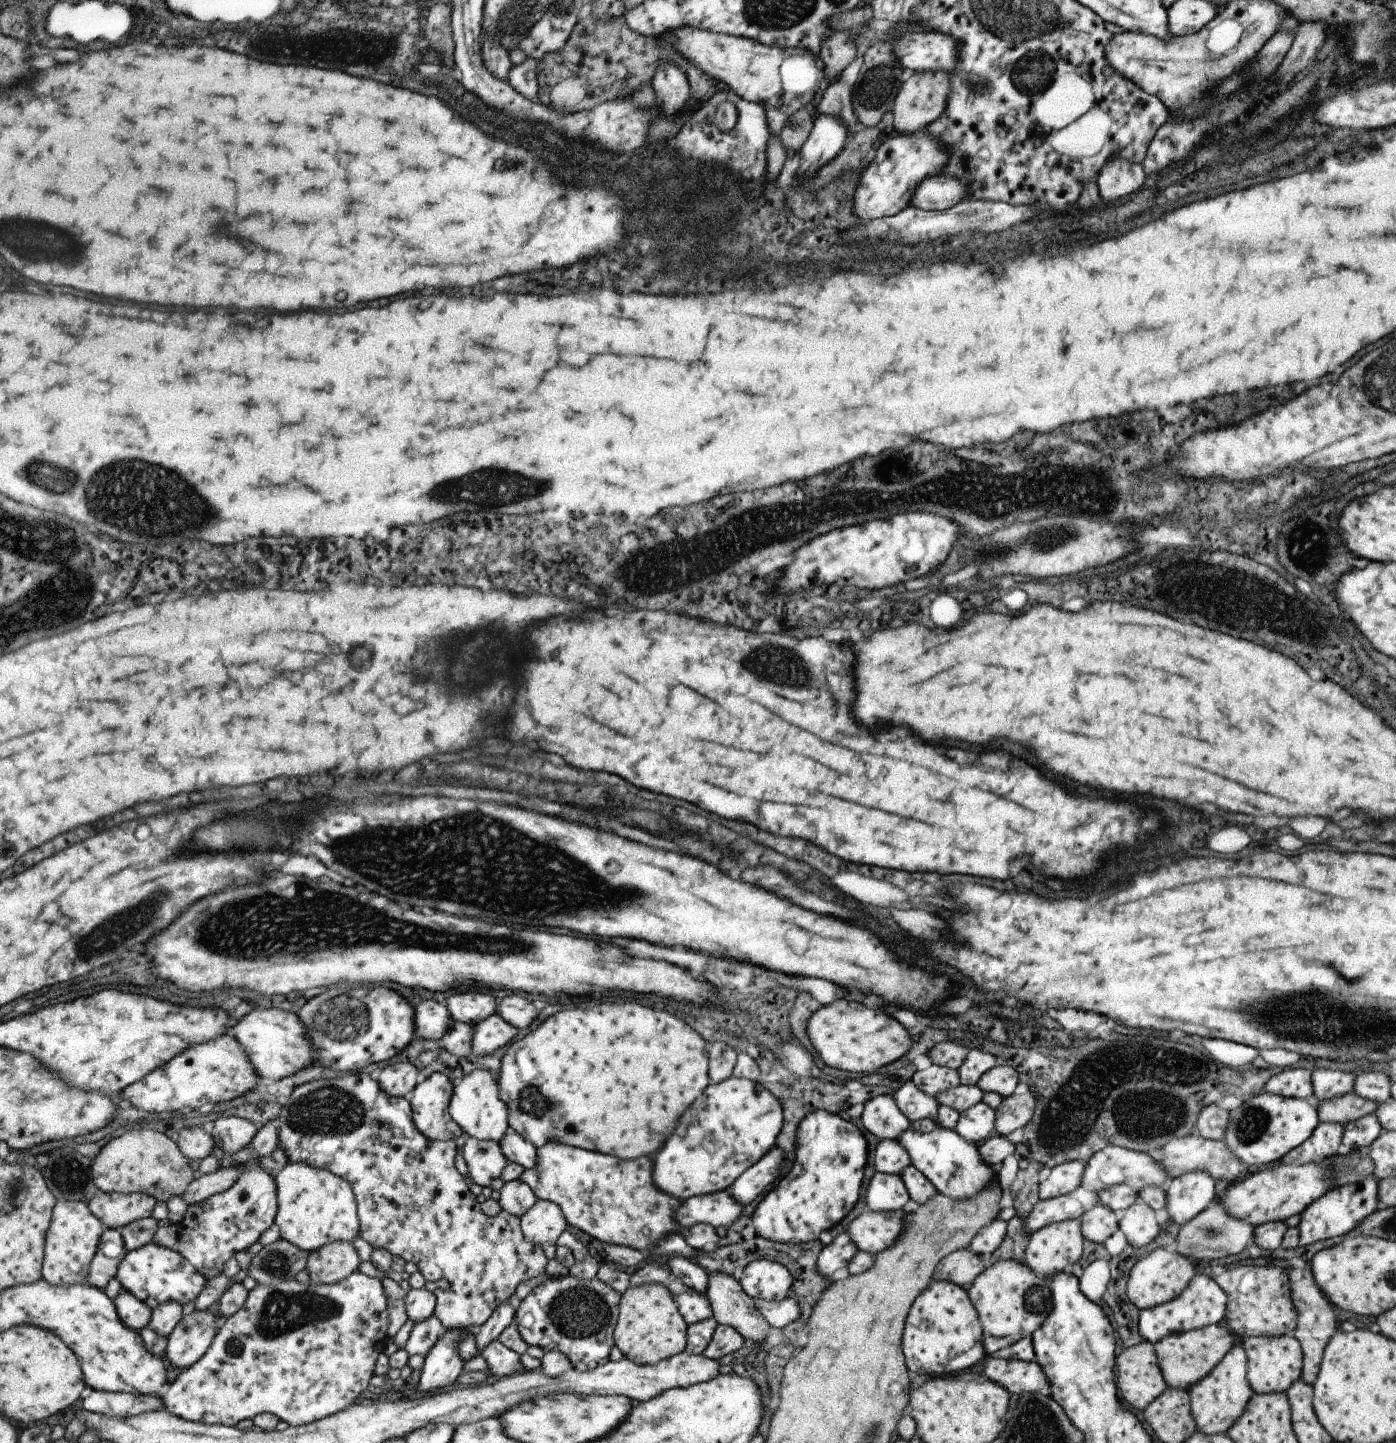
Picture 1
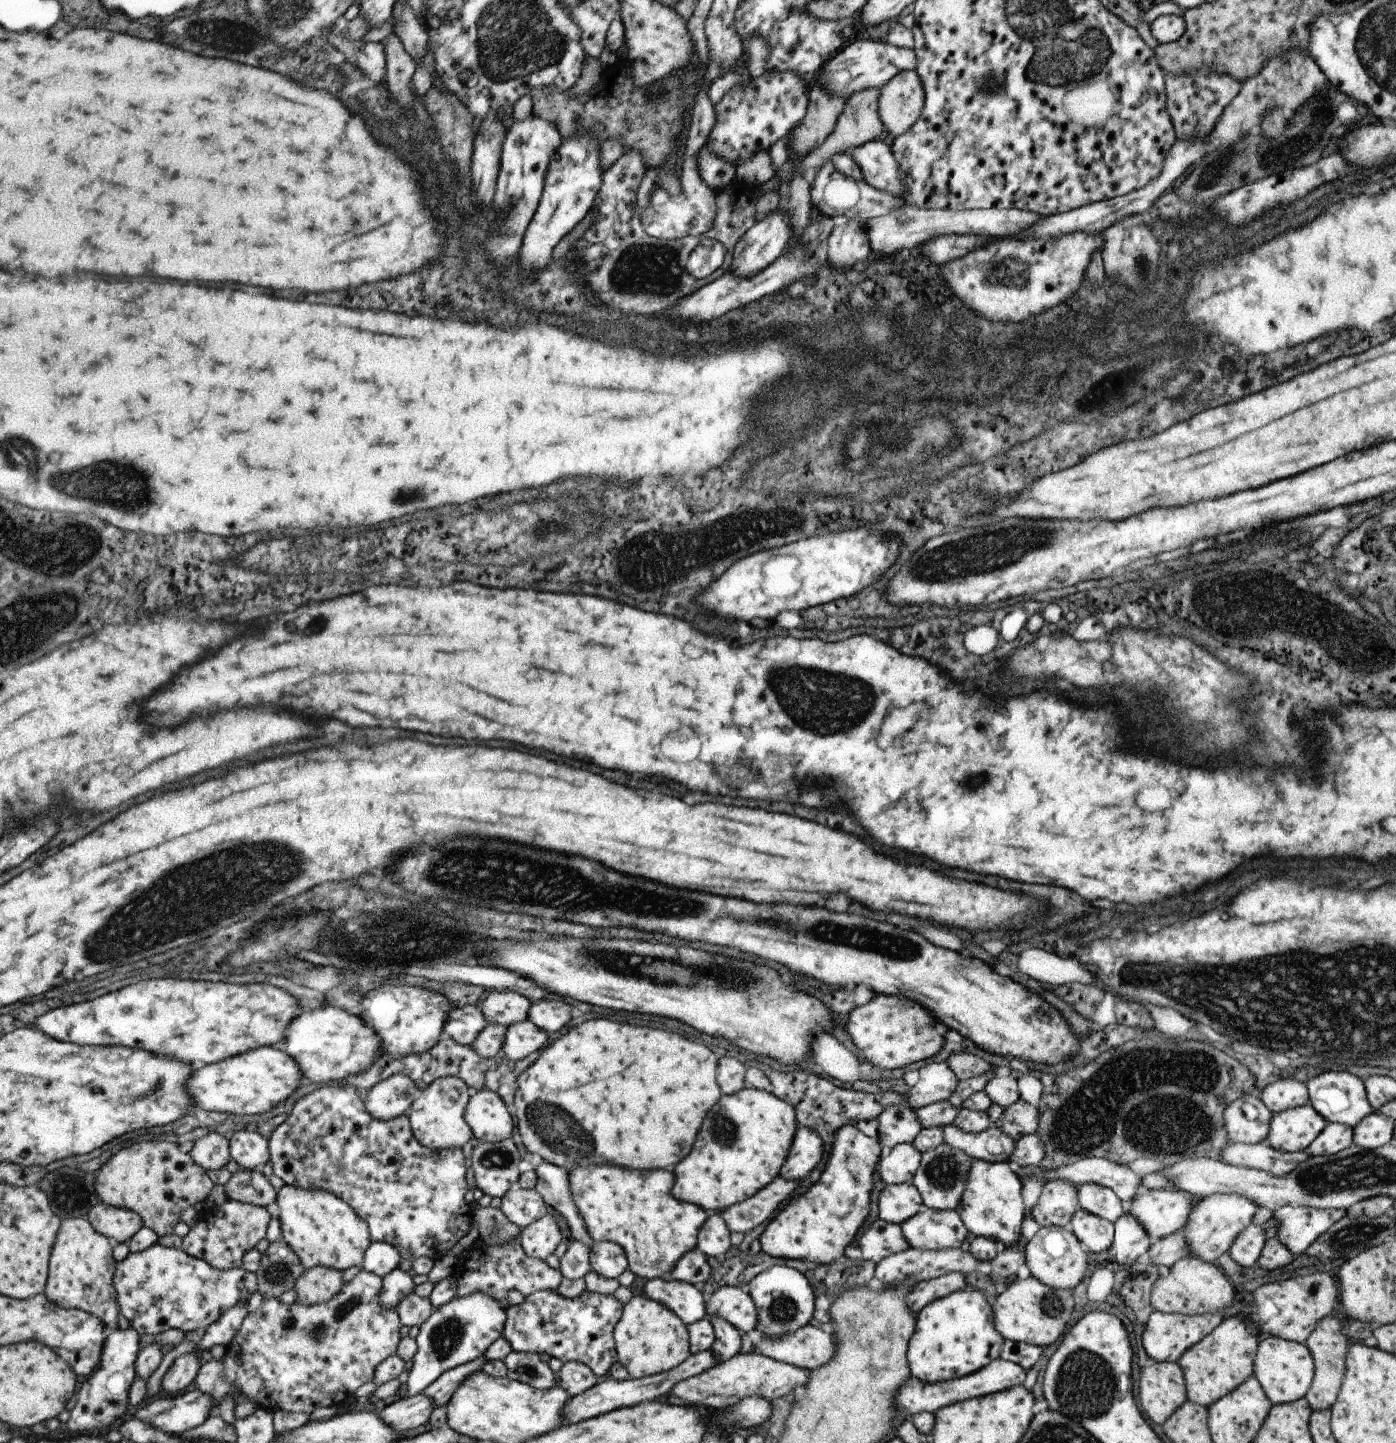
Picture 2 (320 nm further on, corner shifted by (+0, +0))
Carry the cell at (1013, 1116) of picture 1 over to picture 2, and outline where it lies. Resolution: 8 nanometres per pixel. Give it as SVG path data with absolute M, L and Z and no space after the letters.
M1017 1099L1011 1106L1002 1109L1001 1116L995 1126L1014 1141L1023 1135L1033 1135L1038 1125L1038 1110L1036 1107Z

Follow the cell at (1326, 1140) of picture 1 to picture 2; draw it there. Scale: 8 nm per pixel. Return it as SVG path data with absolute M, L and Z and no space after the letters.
M1326 1123L1325 1128L1304 1150L1308 1156L1332 1155L1352 1143L1353 1133L1350 1126L1339 1123Z

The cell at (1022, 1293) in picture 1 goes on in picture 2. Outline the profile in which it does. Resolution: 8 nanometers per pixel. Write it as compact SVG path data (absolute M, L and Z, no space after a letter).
M1035 1277L1017 1279L998 1289L993 1304L993 1322L997 1332L1016 1343L1027 1343L1038 1347L1053 1344L1067 1327L1073 1310L1071 1291L1054 1289L1041 1284Z

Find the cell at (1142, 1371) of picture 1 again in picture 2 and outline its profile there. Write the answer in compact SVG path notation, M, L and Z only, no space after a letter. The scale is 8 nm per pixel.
M1163 1361L1141 1368L1139 1404L1145 1416L1162 1425L1186 1401L1182 1370L1177 1363Z

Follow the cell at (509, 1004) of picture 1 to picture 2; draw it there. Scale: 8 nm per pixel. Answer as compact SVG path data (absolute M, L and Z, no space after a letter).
M542 1000L531 1003L527 1020L538 1029L553 1034L571 1020L569 1005L561 1000Z

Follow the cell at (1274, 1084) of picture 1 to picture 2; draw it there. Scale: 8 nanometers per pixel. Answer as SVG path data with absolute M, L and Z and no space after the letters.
M1278 1079L1266 1085L1258 1099L1273 1114L1308 1103L1306 1086L1295 1079Z

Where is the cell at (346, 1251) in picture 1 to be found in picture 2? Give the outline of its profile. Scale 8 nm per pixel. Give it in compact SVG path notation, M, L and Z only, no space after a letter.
M329 1267L305 1269L296 1282L296 1301L306 1307L326 1303L338 1295L344 1286L343 1271Z

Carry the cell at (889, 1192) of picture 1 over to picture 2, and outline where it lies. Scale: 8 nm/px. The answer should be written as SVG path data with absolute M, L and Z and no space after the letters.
M909 1182L885 1185L878 1194L878 1218L900 1225L923 1209L922 1198Z

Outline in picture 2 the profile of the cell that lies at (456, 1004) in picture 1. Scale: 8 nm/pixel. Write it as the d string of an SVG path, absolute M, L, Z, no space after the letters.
M488 991L478 1003L489 1024L509 1025L525 1021L531 1006L528 998L511 991Z

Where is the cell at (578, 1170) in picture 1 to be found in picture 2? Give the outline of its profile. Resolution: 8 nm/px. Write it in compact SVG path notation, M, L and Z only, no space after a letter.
M601 1165L574 1168L568 1172L571 1198L583 1217L587 1234L595 1242L611 1241L618 1244L625 1253L628 1269L645 1280L668 1277L677 1260L695 1248L698 1230L709 1215L702 1208L671 1196L673 1178L673 1173L665 1170L635 1172L617 1166Z

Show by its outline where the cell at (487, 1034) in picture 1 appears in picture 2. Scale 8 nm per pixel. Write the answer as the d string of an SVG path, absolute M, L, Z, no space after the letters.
M521 1021L506 1028L499 1053L510 1061L521 1060L545 1047L547 1038L547 1033L538 1029L531 1021Z

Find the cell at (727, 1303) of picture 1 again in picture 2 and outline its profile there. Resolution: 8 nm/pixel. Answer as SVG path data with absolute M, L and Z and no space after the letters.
M807 1323L790 1335L776 1339L754 1337L756 1352L769 1358L813 1370L835 1354L833 1333L823 1332Z

